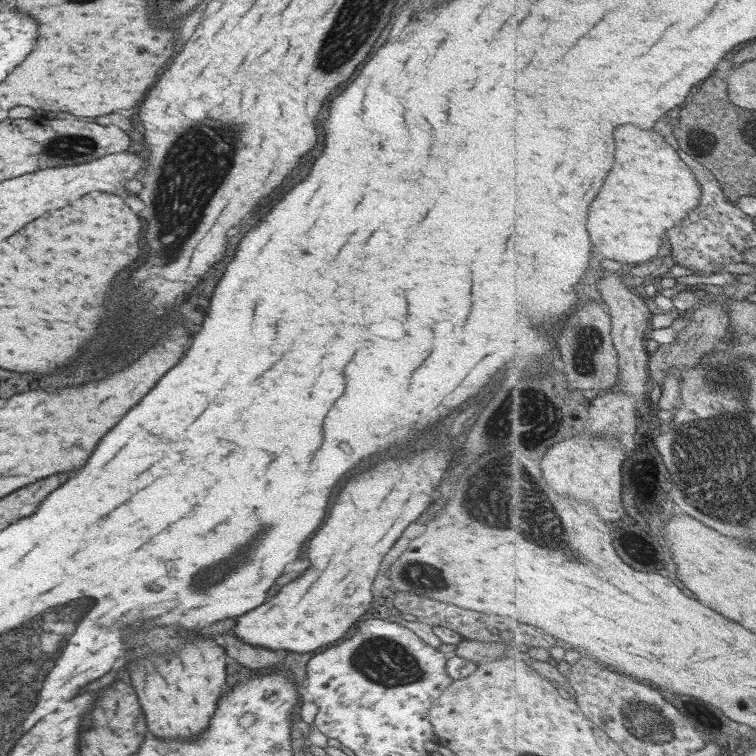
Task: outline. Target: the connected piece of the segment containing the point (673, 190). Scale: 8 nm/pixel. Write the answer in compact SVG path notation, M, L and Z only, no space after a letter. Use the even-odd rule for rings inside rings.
M635 126L617 128L619 164L607 176L599 200L591 206L591 238L595 246L611 260L625 264L651 261L661 250L663 236L699 206L701 186L693 170L679 158L677 150L657 132Z

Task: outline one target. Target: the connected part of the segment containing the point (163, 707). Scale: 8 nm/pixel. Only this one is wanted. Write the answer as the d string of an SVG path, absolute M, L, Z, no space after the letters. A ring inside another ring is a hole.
M157 628L151 630L153 638L145 638L141 632L133 636L133 644L143 646L143 666L129 666L129 676L135 686L139 706L143 710L143 716L147 720L147 728L157 738L183 738L183 740L195 740L209 724L209 718L213 716L217 708L217 700L225 690L225 654L213 640L193 640L187 634L175 634L169 628Z

